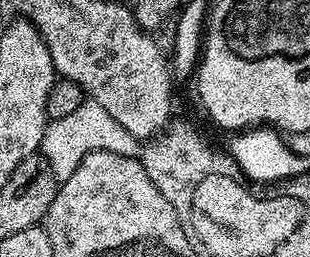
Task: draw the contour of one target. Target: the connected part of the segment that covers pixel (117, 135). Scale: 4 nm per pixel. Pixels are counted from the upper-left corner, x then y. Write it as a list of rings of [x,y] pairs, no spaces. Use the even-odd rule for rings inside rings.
[[[89,100],[81,102],[76,112],[72,112],[69,116],[60,116],[47,121],[40,153],[46,157],[52,172],[58,179],[72,176],[72,172],[76,172],[80,160],[84,160],[88,152],[100,152],[101,150],[116,152],[120,156],[129,158],[138,158],[140,140],[132,136],[128,128],[120,128],[120,124],[116,124],[116,120],[112,120],[112,116],[108,116],[108,112],[100,108],[100,104]]]

